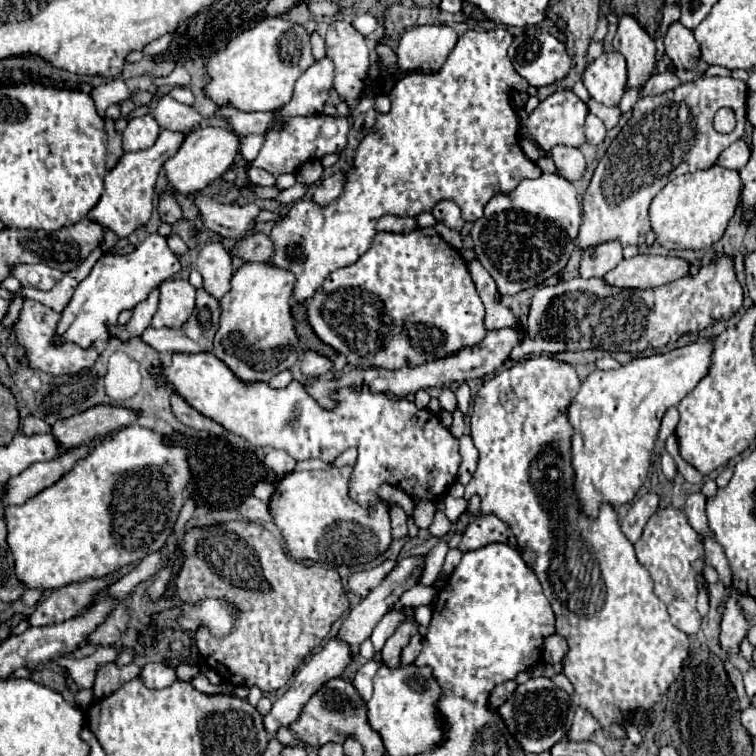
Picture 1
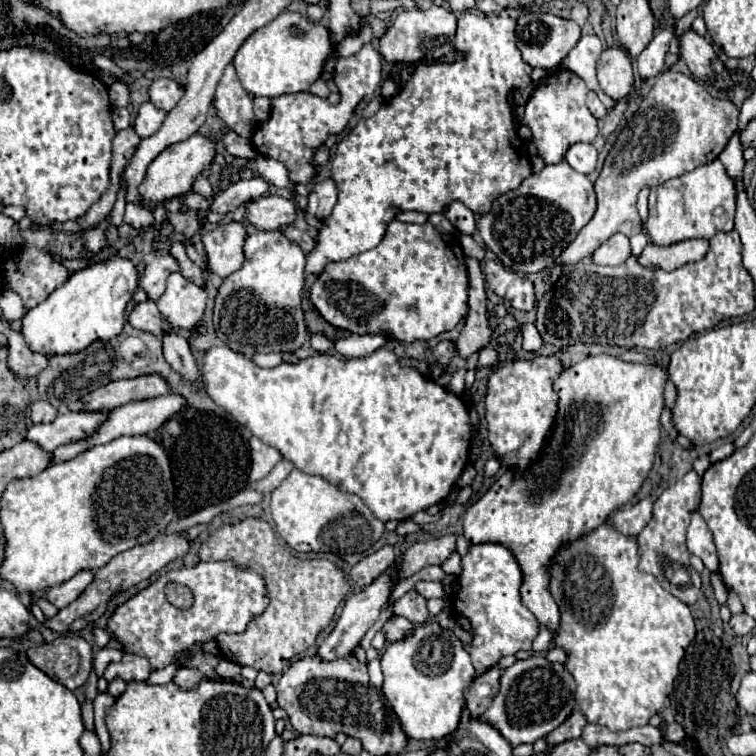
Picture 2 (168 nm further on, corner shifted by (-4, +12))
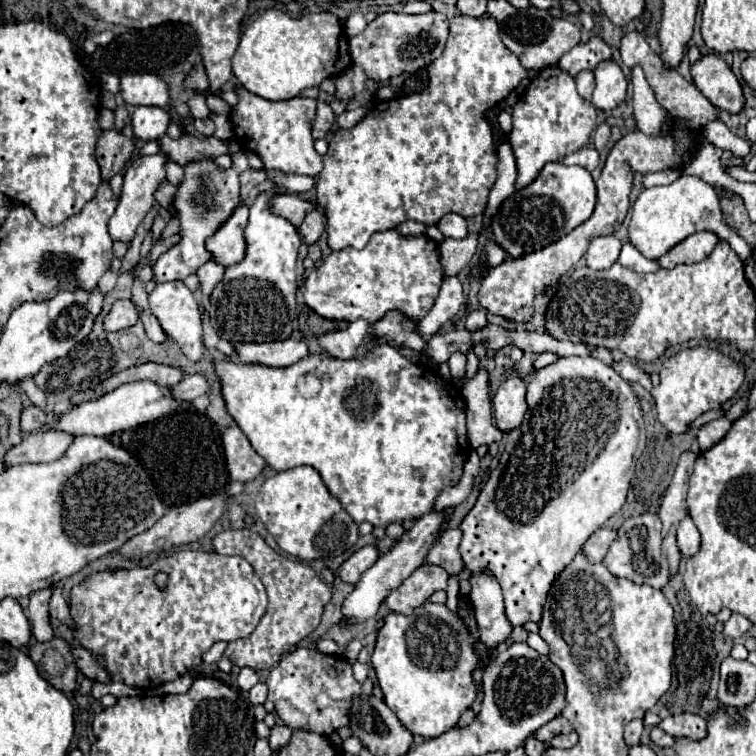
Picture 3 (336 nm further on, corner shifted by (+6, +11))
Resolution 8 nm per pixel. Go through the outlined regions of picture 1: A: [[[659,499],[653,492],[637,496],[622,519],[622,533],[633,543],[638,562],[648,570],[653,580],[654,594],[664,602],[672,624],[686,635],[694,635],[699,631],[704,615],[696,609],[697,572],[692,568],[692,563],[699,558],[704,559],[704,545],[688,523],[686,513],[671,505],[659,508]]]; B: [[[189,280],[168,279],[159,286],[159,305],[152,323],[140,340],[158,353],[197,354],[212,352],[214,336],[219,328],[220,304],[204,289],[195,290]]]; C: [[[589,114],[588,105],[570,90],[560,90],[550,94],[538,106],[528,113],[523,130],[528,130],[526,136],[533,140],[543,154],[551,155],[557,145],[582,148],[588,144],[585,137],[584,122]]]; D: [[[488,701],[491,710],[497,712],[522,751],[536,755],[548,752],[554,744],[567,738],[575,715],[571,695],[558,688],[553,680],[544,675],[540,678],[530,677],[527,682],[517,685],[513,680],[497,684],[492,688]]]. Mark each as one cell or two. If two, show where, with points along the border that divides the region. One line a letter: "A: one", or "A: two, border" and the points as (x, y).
A: two, border (659, 508), (647, 520), (635, 543)
B: two, border (196, 290), (193, 311), (179, 327), (165, 326), (156, 328), (150, 325)
C: one
D: two, border (516, 685), (513, 692), (494, 709)

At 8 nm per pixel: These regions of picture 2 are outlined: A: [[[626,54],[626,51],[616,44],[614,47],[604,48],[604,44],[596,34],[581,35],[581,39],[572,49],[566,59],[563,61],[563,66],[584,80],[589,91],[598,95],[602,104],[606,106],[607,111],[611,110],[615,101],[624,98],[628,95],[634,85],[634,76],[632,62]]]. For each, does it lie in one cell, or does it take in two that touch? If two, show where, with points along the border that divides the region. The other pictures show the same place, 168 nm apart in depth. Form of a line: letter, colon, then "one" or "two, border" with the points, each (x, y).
A: two, border (605, 48), (596, 60), (596, 79), (599, 87), (615, 100)

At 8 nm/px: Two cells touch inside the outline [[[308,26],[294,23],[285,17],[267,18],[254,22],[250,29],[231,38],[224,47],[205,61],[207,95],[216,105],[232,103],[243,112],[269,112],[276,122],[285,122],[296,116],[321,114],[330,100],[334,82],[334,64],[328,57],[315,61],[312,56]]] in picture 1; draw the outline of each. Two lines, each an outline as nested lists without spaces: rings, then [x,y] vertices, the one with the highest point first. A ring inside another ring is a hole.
[[[285,17],[267,18],[254,22],[250,29],[231,38],[224,47],[205,61],[207,95],[216,105],[232,103],[243,112],[269,112],[281,108],[290,102],[298,78],[306,72],[315,59],[312,56],[310,30],[308,26],[294,23]]]
[[[328,57],[315,61],[298,78],[288,104],[271,111],[276,122],[285,122],[296,116],[321,114],[330,100],[334,82],[334,64]]]

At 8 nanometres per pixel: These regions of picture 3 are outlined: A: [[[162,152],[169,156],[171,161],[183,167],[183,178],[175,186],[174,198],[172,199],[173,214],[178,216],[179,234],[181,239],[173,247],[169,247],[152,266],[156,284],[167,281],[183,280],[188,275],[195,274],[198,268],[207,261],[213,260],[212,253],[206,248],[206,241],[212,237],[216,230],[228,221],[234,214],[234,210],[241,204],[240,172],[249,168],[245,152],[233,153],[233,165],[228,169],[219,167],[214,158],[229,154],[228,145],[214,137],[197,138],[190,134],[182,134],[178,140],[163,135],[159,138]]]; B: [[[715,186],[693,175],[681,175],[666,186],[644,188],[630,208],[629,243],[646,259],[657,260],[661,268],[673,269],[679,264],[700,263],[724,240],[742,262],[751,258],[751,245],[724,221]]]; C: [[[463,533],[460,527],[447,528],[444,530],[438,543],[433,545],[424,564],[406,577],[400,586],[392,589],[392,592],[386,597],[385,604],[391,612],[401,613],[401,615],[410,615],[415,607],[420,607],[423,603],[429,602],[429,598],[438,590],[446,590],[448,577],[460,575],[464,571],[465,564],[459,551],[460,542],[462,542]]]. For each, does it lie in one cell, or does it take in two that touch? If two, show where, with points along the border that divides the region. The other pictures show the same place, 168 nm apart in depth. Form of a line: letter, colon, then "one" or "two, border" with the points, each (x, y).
A: two, border (213, 158), (202, 157), (190, 160), (183, 168)
B: two, border (720, 239), (713, 232), (707, 230), (693, 232), (672, 246), (657, 260)
C: two, border (425, 562), (441, 566), (450, 576)

